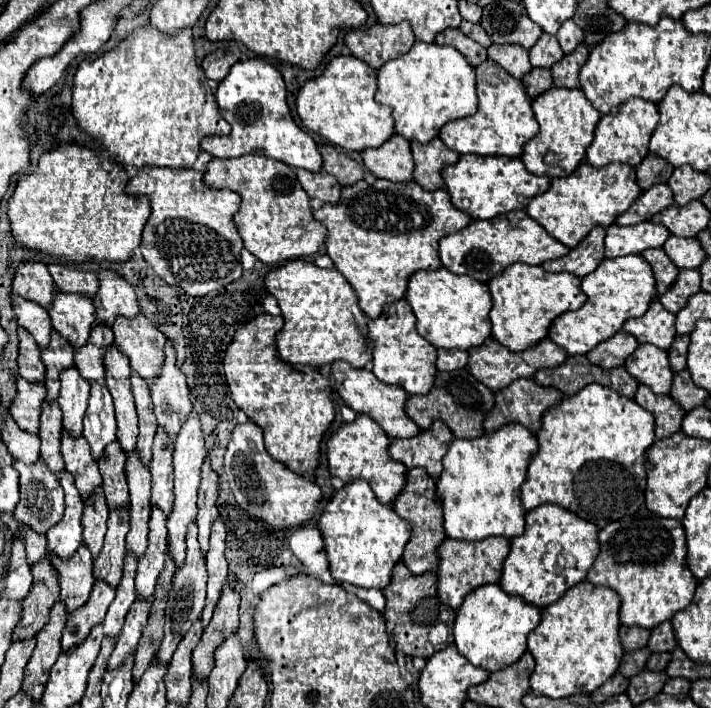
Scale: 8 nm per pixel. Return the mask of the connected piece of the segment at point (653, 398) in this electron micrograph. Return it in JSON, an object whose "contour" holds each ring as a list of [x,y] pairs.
{"contour":[[[639,385],[633,399],[641,407],[645,407],[647,411],[653,413],[657,439],[665,439],[681,429],[681,419],[685,413],[681,411],[681,407],[677,407],[677,403],[673,403],[673,399],[669,395],[657,395],[649,387]]]}

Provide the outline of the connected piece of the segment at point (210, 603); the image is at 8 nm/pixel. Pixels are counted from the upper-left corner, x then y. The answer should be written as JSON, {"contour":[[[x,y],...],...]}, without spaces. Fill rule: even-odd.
{"contour":[[[217,519],[213,523],[213,531],[211,531],[211,541],[209,541],[209,551],[207,551],[207,597],[205,597],[205,607],[203,607],[203,615],[201,615],[201,623],[203,627],[209,625],[209,619],[213,615],[213,609],[221,597],[223,585],[227,581],[227,561],[225,561],[225,525],[221,519]]]}

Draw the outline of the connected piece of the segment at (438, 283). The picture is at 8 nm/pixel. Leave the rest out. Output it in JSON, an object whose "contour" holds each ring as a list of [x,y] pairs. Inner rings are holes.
{"contour":[[[415,271],[409,277],[405,301],[411,305],[417,317],[417,331],[435,347],[467,349],[481,345],[491,335],[489,311],[491,295],[485,283],[469,279],[465,275],[453,275],[451,271]]]}

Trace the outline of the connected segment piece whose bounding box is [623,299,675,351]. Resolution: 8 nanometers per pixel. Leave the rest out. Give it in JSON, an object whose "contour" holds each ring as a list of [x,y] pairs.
{"contour":[[[657,299],[651,301],[649,309],[641,317],[625,321],[623,329],[631,333],[639,343],[651,343],[659,349],[669,349],[675,337],[675,315],[669,313]]]}

